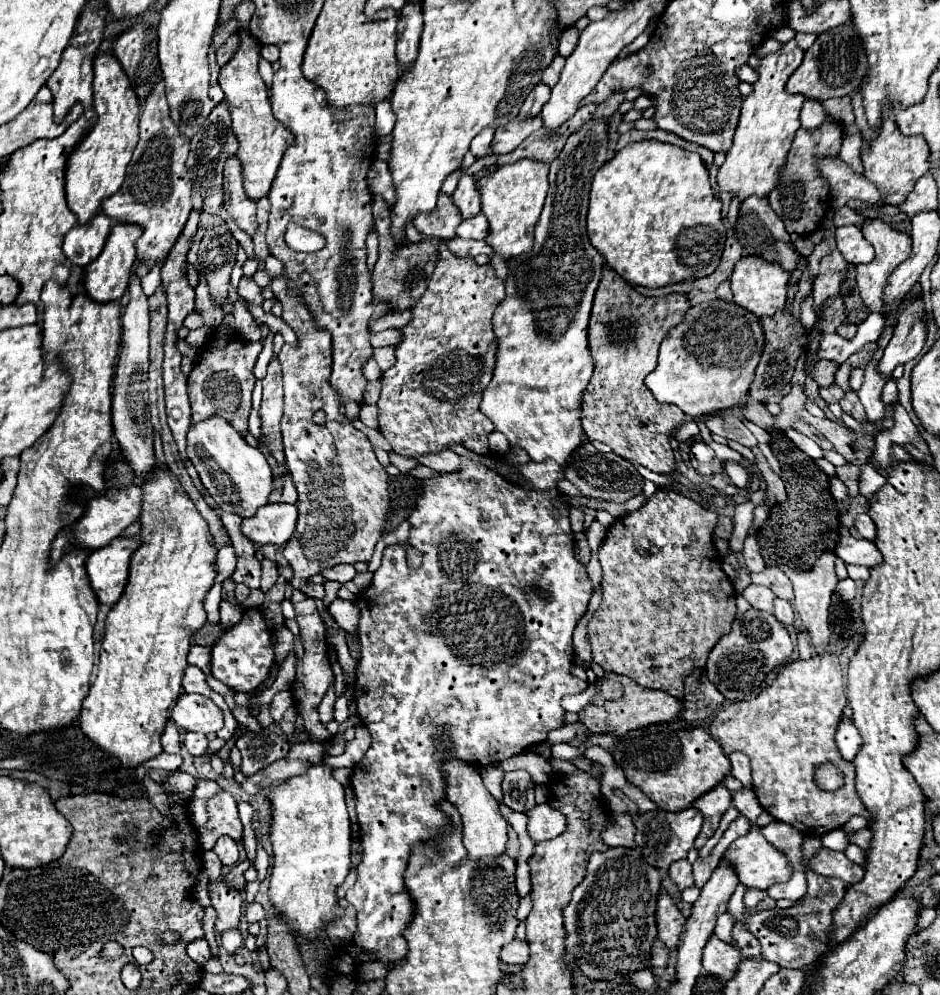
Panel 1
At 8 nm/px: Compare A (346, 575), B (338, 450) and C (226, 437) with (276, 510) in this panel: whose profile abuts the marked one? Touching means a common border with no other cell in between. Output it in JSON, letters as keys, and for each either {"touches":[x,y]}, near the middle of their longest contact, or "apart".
{"A":"apart","B":{"touches":[295,523]},"C":{"touches":[256,512]}}

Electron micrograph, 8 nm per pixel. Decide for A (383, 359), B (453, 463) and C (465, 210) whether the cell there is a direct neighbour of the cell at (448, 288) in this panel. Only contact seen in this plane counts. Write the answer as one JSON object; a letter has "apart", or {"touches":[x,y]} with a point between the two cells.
{"A":{"touches":[394,362]},"B":{"touches":[432,452]},"C":"apart"}

